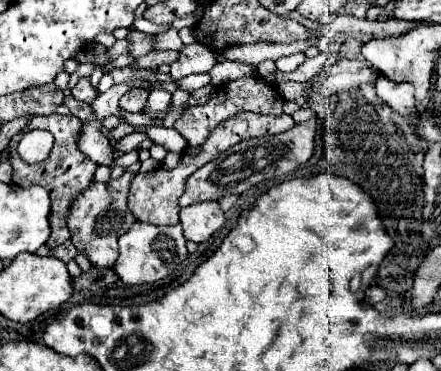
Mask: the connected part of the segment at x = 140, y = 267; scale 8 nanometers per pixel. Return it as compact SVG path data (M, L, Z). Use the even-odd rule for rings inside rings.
M135 221L133 227L119 237L119 259L113 267L117 277L125 285L143 285L143 283L155 283L163 277L167 277L185 257L187 257L187 239L183 237L181 225L171 227L159 227Z

